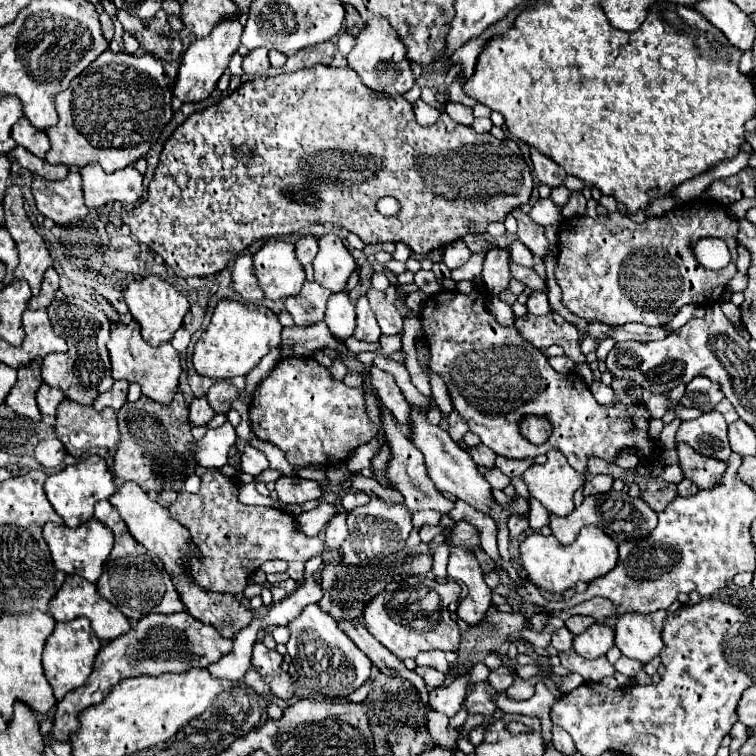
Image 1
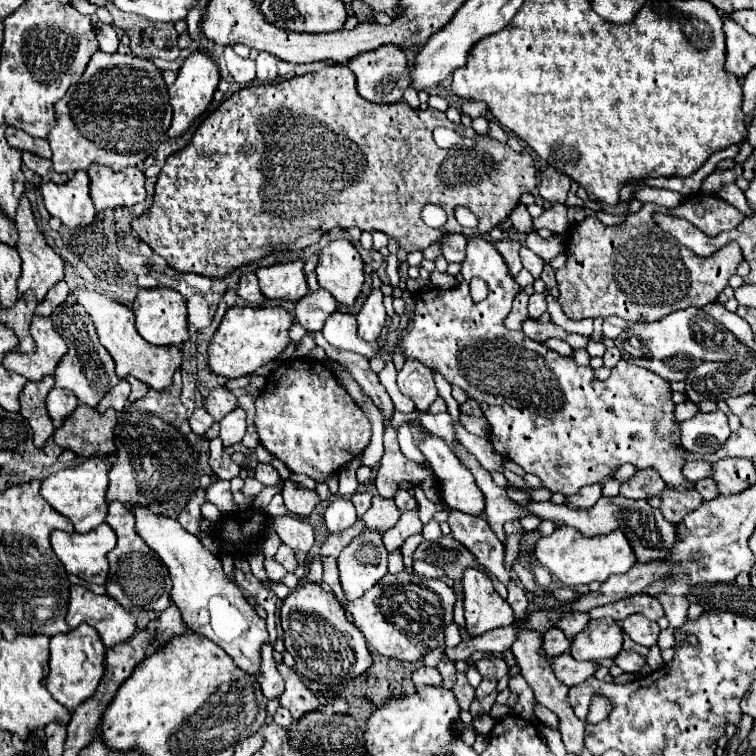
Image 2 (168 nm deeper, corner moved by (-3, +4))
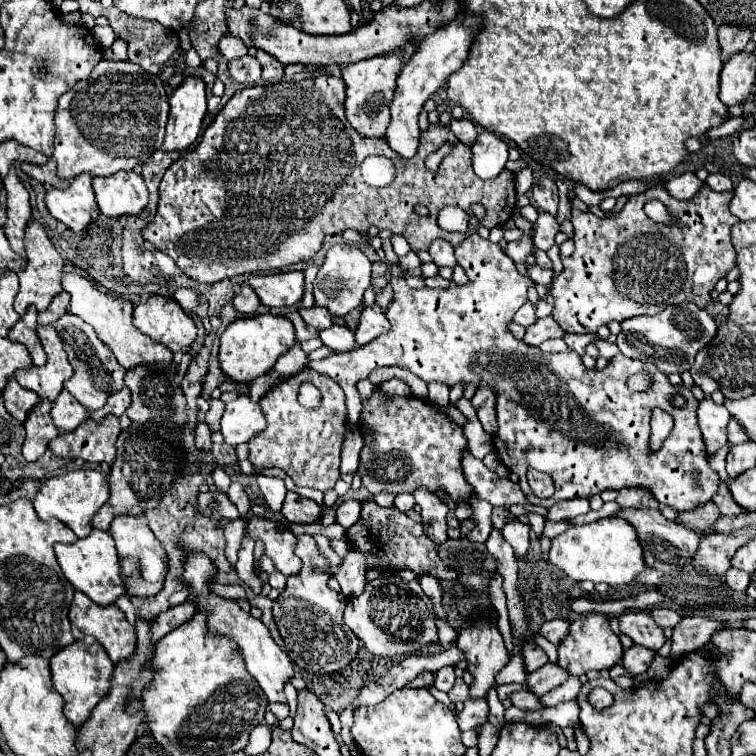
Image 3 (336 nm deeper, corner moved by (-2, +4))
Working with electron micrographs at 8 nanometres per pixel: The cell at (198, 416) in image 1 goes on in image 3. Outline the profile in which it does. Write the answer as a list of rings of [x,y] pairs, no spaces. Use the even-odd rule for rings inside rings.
[[[199,422],[199,426],[195,428],[195,446],[201,452],[209,452],[213,442],[211,442],[211,430],[207,428],[205,422]]]

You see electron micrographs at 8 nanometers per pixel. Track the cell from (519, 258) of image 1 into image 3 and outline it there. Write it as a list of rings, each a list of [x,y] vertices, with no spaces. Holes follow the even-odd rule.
[[[533,264],[533,266],[529,266],[527,268],[527,276],[535,282],[535,284],[543,284],[543,286],[551,286],[551,282],[553,282],[553,270],[545,270],[545,268],[539,268],[537,264]]]

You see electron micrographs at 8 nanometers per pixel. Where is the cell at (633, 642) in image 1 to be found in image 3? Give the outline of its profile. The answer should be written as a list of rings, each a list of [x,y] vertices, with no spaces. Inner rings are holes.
[[[631,610],[619,616],[619,622],[621,622],[621,632],[629,636],[635,644],[659,650],[667,640],[663,630],[655,624],[655,620],[647,610]]]

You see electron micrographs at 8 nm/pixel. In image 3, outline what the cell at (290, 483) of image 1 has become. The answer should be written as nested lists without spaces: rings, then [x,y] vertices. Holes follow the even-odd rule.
[[[287,492],[283,502],[283,516],[295,524],[311,524],[321,518],[321,506],[309,498],[301,498],[295,492]]]

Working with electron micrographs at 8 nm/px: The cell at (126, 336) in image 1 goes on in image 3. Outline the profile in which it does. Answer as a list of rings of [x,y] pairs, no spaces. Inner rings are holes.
[[[67,272],[61,280],[63,288],[71,294],[71,304],[69,304],[69,312],[79,316],[81,320],[85,320],[87,324],[91,324],[97,332],[97,336],[111,348],[111,352],[115,354],[117,362],[123,368],[133,368],[137,364],[153,364],[153,362],[171,362],[173,354],[167,350],[167,346],[151,340],[149,336],[143,336],[131,322],[131,314],[133,314],[133,304],[129,300],[123,298],[113,298],[105,292],[101,292],[91,280],[87,280],[85,276]]]

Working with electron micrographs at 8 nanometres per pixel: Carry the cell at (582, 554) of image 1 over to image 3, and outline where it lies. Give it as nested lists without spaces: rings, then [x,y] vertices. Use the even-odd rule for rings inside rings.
[[[605,518],[583,526],[573,526],[571,530],[555,536],[551,540],[549,560],[563,570],[569,578],[583,582],[605,582],[607,586],[625,586],[631,584],[643,570],[643,548],[637,540],[637,532],[623,518]]]

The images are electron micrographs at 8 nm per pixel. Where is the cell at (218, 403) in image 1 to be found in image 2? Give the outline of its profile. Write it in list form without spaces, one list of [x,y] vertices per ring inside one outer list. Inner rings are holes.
[[[216,386],[210,390],[204,406],[212,414],[212,418],[220,422],[228,412],[232,412],[238,406],[238,402],[236,402],[236,396],[226,386]]]

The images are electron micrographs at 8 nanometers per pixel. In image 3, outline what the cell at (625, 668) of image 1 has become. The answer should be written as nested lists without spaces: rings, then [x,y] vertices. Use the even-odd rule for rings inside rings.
[[[633,644],[629,650],[625,650],[621,662],[623,662],[623,666],[625,666],[627,672],[631,672],[631,674],[637,676],[637,674],[645,674],[647,672],[647,668],[653,662],[653,658],[655,658],[653,650],[643,648],[639,644]]]

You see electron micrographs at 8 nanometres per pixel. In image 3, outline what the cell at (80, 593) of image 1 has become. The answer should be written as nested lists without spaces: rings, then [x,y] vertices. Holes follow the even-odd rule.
[[[75,592],[75,598],[73,598],[71,610],[69,610],[69,620],[71,620],[73,636],[77,640],[79,640],[79,632],[83,632],[87,636],[95,636],[95,640],[107,650],[113,664],[119,664],[119,662],[135,656],[135,628],[125,620],[125,614],[117,606],[101,608],[95,602],[91,602],[83,592]]]

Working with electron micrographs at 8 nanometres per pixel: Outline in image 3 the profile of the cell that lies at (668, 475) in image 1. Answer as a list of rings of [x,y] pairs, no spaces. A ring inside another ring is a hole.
[[[725,444],[719,452],[715,452],[713,456],[709,456],[709,462],[711,462],[711,466],[717,470],[717,474],[721,476],[721,480],[725,482],[727,480],[727,472],[725,472],[725,458],[727,458],[727,452],[731,450],[733,446],[731,444]]]

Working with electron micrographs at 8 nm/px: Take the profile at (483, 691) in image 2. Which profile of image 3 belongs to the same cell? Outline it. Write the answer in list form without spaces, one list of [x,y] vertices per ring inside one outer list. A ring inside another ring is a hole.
[[[469,698],[465,700],[465,708],[457,714],[457,724],[461,730],[473,730],[475,726],[481,726],[487,722],[489,716],[487,700],[483,698]]]

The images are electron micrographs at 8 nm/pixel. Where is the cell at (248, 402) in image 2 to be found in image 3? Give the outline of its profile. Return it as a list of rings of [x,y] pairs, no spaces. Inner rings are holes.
[[[295,342],[293,348],[277,360],[277,364],[273,366],[271,372],[267,372],[265,376],[257,378],[255,382],[249,382],[249,386],[251,386],[251,394],[249,396],[251,396],[251,400],[259,400],[269,388],[277,386],[281,380],[285,380],[285,378],[301,372],[303,368],[307,368],[307,362],[309,360],[307,360],[307,354],[301,350],[301,344]]]

